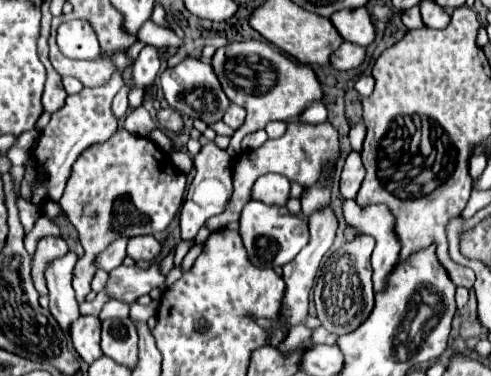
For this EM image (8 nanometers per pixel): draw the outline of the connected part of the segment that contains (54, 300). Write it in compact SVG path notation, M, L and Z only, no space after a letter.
M68 252L64 258L56 258L56 262L50 262L44 274L50 292L50 312L64 330L68 330L70 322L80 316L78 302L72 290L72 270L76 260L78 256L74 252Z

